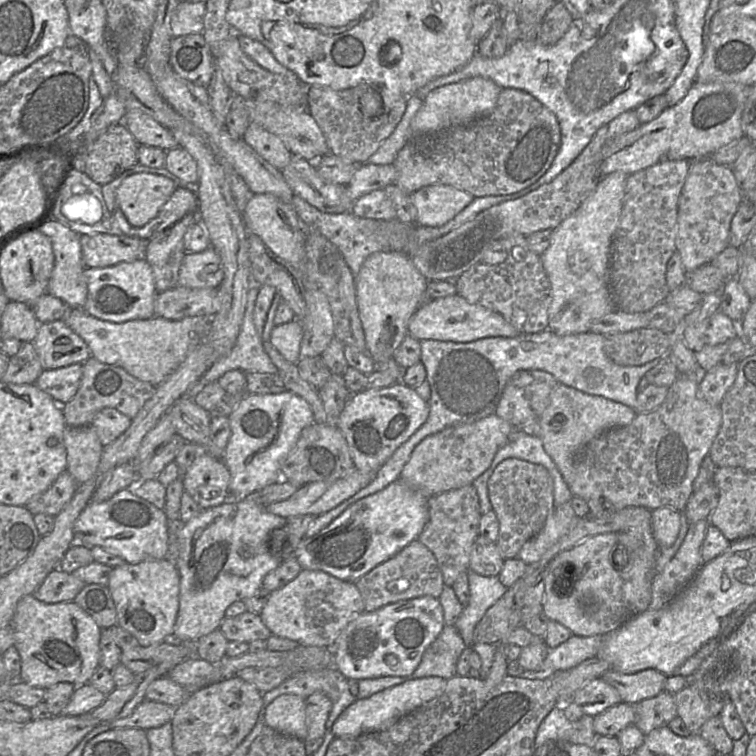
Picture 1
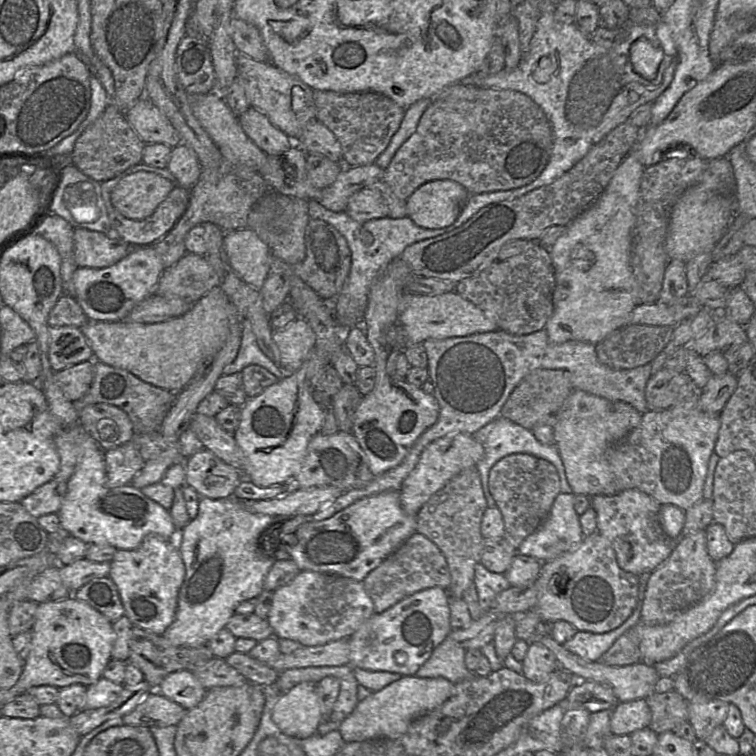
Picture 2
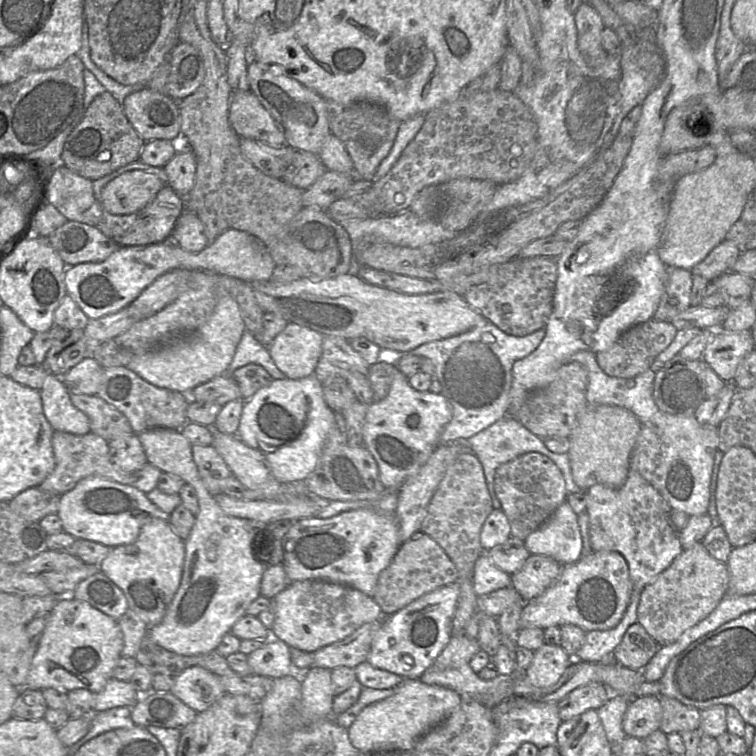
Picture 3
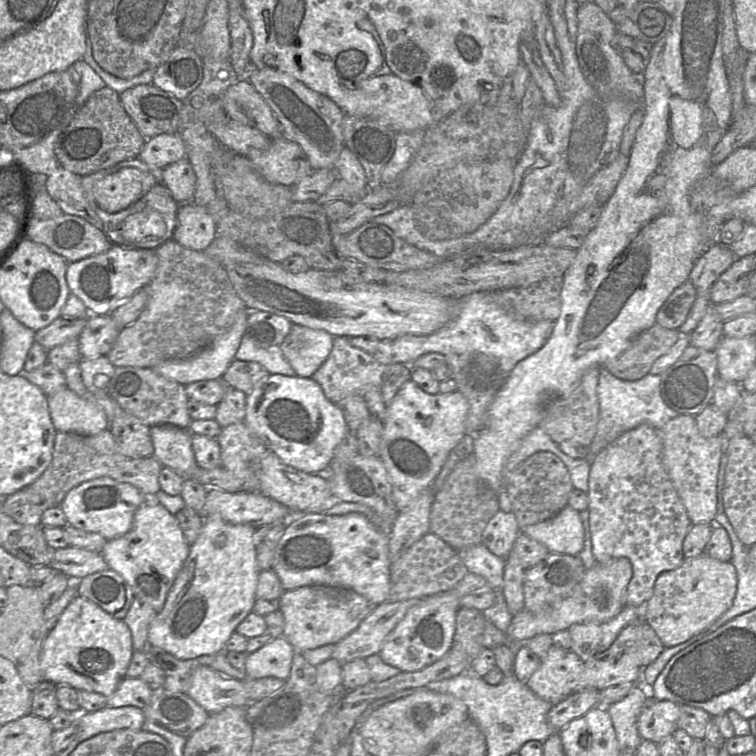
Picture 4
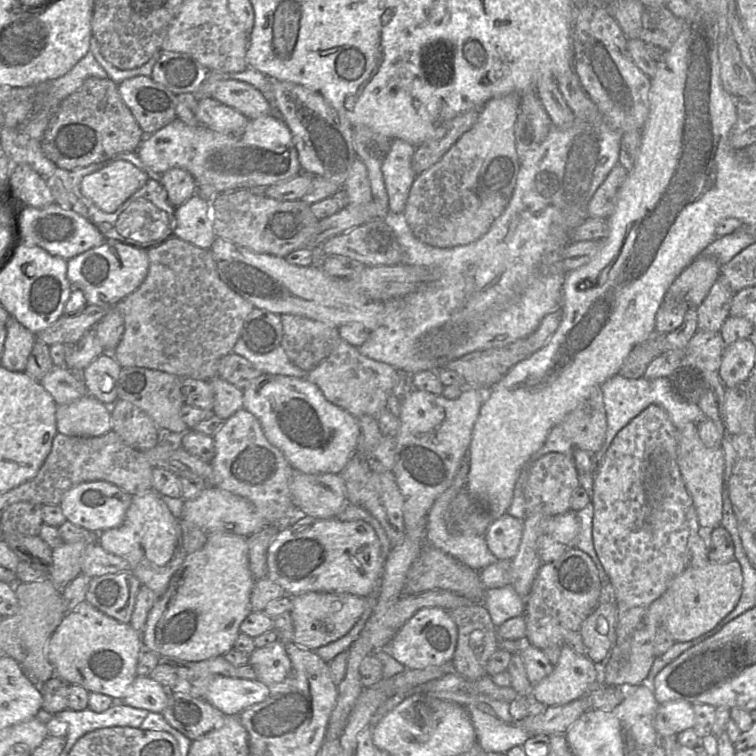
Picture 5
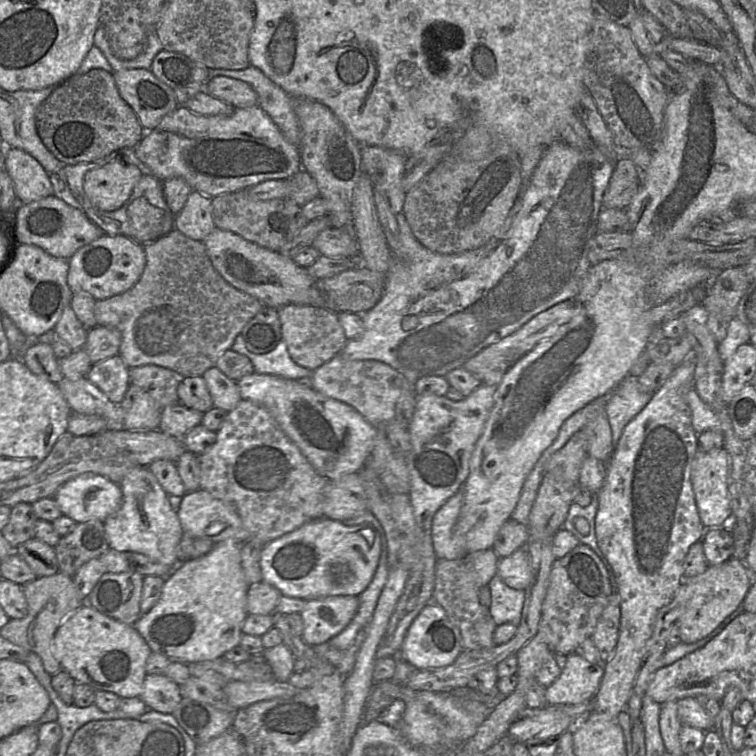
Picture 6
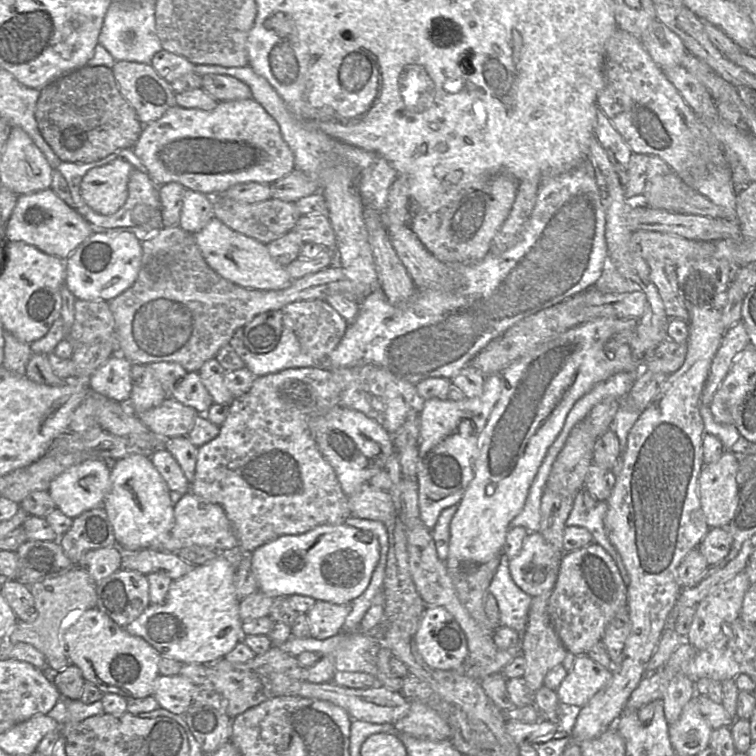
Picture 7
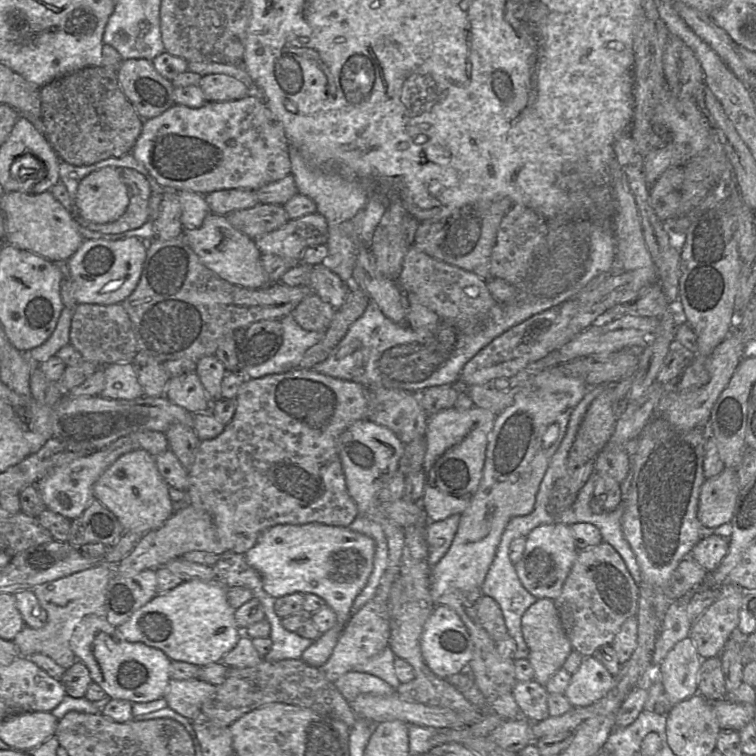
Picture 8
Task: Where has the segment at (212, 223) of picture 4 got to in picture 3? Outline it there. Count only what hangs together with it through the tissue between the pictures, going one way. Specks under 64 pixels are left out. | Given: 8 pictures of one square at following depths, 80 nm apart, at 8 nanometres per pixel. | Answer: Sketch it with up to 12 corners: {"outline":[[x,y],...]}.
{"outline":[[186,208],[171,238],[192,253],[209,245],[203,222]]}

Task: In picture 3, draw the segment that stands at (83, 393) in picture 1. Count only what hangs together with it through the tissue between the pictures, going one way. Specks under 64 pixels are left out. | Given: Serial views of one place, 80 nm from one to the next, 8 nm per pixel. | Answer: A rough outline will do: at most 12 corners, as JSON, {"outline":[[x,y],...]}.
{"outline":[[127,367],[104,368],[97,395],[137,434],[181,430],[189,396]]}

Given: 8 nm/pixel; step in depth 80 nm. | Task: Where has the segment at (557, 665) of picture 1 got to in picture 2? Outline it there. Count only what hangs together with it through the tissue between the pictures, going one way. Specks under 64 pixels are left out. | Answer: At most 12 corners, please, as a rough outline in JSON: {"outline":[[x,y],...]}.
{"outline":[[652,572],[639,576],[632,614],[606,633],[580,632],[562,646],[588,661],[601,656],[640,622],[644,593]]}

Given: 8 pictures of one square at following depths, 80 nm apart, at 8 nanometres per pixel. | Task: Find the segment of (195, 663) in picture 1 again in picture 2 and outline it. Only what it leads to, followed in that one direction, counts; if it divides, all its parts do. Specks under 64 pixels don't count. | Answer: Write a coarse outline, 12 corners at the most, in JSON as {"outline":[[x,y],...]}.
{"outline":[[224,659],[191,670],[208,690],[248,680]]}

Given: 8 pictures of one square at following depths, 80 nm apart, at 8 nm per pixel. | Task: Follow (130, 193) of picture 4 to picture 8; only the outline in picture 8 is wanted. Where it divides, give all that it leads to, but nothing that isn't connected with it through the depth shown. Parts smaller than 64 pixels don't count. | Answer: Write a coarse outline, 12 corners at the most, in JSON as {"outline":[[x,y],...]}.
{"outline":[[116,167],[84,177],[77,208],[96,224],[116,221],[129,205]]}

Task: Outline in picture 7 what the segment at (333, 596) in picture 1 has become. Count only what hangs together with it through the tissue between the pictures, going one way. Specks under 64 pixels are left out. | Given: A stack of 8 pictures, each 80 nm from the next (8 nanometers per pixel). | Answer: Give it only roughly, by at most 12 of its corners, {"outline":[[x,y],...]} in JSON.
{"outline":[[316,601],[306,613],[312,638],[342,631],[351,603]]}

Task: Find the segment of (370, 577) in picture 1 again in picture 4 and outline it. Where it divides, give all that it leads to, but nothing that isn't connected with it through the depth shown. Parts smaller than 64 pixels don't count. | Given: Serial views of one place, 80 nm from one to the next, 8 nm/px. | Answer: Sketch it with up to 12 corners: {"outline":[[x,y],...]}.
{"outline":[[428,532],[390,563],[387,600],[453,588],[468,573]]}

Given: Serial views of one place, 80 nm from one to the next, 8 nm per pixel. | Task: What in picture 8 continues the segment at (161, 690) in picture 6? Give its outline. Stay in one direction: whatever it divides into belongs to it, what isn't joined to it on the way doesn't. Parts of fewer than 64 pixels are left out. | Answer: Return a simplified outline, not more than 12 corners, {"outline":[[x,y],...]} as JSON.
{"outline":[[170,679],[163,698],[192,721],[216,685]]}

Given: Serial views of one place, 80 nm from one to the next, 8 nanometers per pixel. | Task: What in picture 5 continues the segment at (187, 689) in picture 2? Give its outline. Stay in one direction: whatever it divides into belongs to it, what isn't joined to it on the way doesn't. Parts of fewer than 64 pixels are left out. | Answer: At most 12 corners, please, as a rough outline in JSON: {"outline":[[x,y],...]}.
{"outline":[[215,676],[204,699],[238,716],[270,695],[257,679]]}

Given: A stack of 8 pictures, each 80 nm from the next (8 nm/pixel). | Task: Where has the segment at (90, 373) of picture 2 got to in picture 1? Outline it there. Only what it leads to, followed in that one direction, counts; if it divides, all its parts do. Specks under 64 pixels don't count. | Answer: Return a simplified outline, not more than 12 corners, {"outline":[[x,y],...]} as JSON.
{"outline":[[82,364],[43,370],[35,384],[60,405],[76,394]]}

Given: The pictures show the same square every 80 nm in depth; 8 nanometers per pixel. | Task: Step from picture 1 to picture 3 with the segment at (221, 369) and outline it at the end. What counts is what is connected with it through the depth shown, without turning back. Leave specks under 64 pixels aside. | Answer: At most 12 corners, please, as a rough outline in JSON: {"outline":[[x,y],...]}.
{"outline":[[246,329],[226,374],[250,363],[274,379],[287,377],[269,348]]}

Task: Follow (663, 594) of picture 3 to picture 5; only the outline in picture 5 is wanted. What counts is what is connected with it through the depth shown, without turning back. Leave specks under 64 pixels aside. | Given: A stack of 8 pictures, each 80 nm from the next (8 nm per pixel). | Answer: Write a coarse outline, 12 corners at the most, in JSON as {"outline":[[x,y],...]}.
{"outline":[[733,559],[685,567],[664,593],[675,642],[713,629],[737,605]]}

